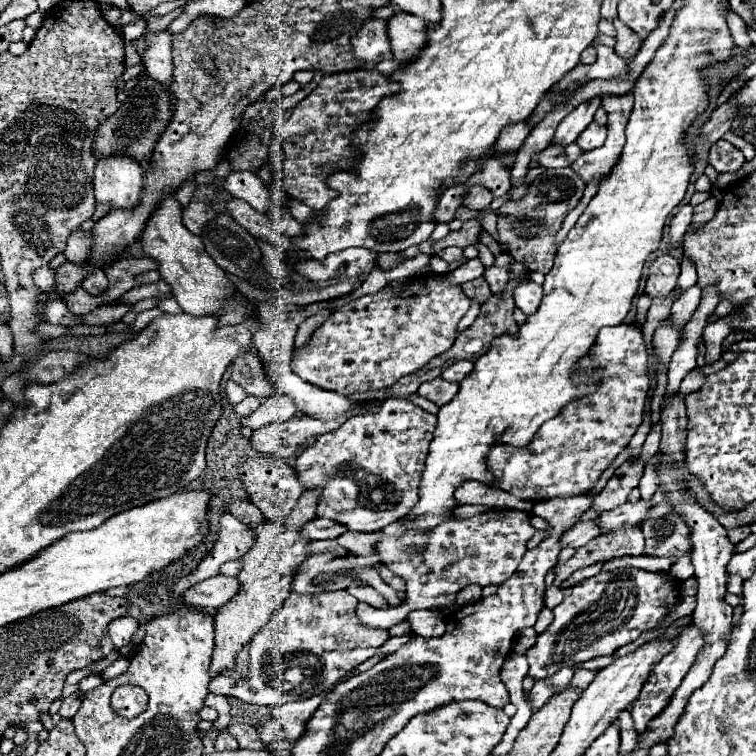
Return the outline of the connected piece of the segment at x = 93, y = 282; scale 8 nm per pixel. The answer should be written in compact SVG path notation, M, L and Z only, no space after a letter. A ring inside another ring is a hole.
M96 269L92 275L88 275L82 283L82 287L90 293L90 295L102 295L108 289L108 279L104 275L102 269Z

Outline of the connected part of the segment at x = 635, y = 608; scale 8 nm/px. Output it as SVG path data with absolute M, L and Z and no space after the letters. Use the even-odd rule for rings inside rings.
M632 569L632 577L616 571L598 573L594 579L588 579L582 585L572 587L572 593L554 609L554 623L542 635L538 635L536 645L526 653L530 665L528 675L534 681L542 681L546 677L552 677L562 667L574 667L576 663L594 659L598 655L612 655L622 645L636 641L642 633L656 631L660 623L666 619L666 615L676 607L678 597L680 587L676 583L666 581L666 573L648 573L642 569Z

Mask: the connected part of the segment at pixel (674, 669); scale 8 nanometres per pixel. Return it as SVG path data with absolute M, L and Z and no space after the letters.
M688 625L686 631L682 631L682 635L676 639L676 647L672 649L672 653L664 655L654 667L652 667L652 673L648 675L642 691L640 691L640 697L634 701L632 705L632 719L634 719L634 727L638 731L638 736L644 735L644 729L648 725L650 719L654 719L672 699L674 691L678 689L678 685L682 683L684 675L688 673L688 669L694 665L696 661L696 655L698 651L702 649L702 635L700 635L700 629L696 625Z

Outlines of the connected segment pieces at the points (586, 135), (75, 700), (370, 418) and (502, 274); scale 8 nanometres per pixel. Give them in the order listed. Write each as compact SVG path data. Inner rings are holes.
M594 121L594 123L590 123L590 125L580 133L580 137L578 137L576 143L578 143L584 151L592 151L592 149L602 147L604 139L606 139L606 125L598 125L598 123Z
M78 691L78 693L72 693L70 697L66 697L66 699L62 701L60 715L62 715L62 717L66 717L66 719L68 719L68 717L72 719L72 717L76 715L76 711L80 709L80 703L82 703L82 699L84 699L84 693L80 693L80 691Z
M386 399L382 403L382 407L378 409L378 413L366 413L366 415L348 417L346 423L342 427L338 427L336 431L330 431L326 435L316 437L316 443L312 447L304 449L296 457L296 473L298 473L298 479L304 485L304 489L322 487L322 497L320 497L320 505L318 505L318 517L334 519L334 521L346 525L352 531L382 531L386 525L402 519L414 507L414 503L418 503L418 485L420 485L420 477L422 477L422 467L424 467L426 455L430 451L430 439L434 439L434 423L436 423L436 415L420 409L418 405L414 405L414 403L406 401L406 399Z
M490 267L490 269L486 269L484 277L486 277L492 293L496 293L496 295L498 295L498 291L502 291L502 287L506 287L506 283L508 283L508 271L506 271L506 269Z

